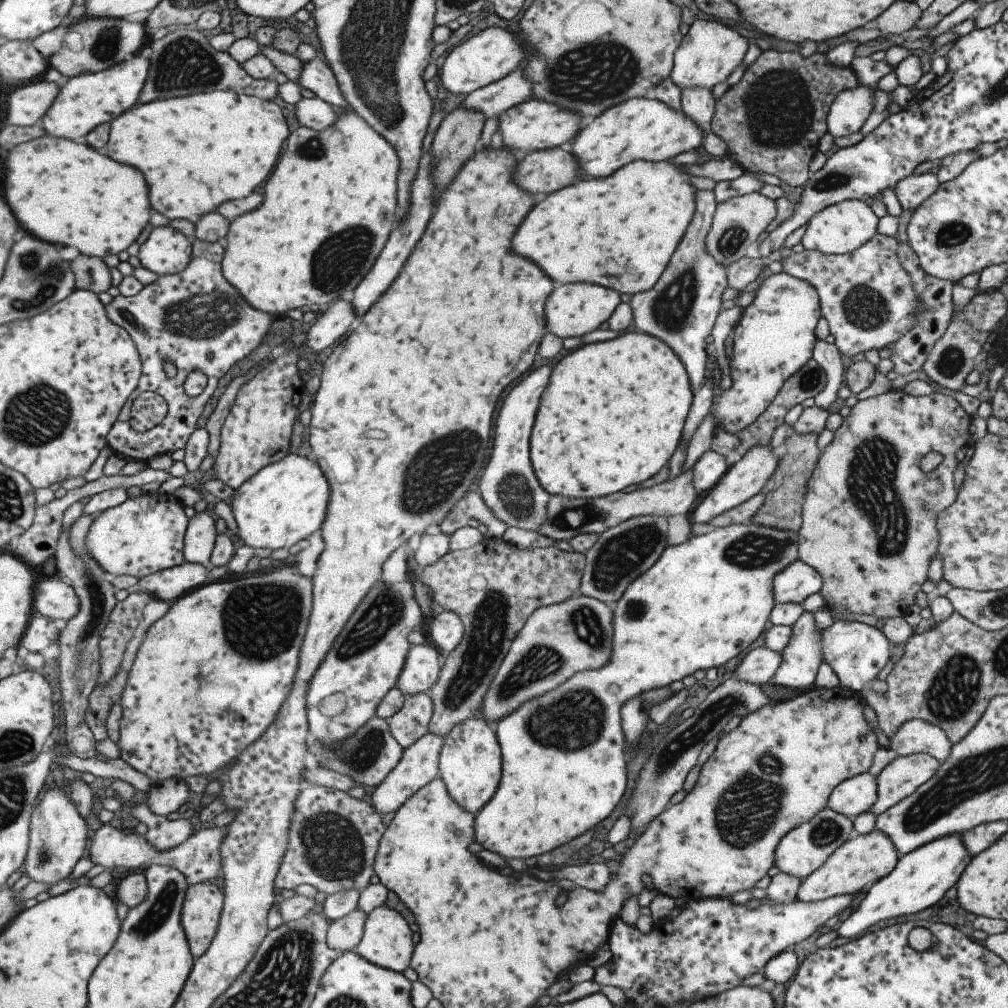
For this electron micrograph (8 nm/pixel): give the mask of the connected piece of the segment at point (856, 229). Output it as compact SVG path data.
M849 199L829 205L816 212L808 222L800 243L805 249L813 249L831 255L842 255L853 252L853 250L865 244L865 241L868 241L877 233L877 225L878 218L870 209L870 206L867 206L863 201Z

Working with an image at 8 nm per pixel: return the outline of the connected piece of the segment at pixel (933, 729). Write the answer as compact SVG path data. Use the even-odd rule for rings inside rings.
M921 719L905 721L889 738L889 748L893 749L897 756L927 753L939 762L943 762L947 758L951 745L947 735L938 726L923 722Z

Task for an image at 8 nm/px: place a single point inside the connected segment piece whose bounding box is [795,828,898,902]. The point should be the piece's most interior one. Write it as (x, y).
(860, 861)

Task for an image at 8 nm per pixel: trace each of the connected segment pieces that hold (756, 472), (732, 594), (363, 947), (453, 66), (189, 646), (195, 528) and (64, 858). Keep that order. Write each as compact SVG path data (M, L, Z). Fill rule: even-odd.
M770 444L757 445L747 449L740 460L735 462L725 474L709 489L709 492L703 496L695 510L693 510L694 523L708 523L709 520L728 511L730 508L741 504L753 495L756 495L763 488L763 485L769 480L769 477L776 469L778 459L771 453Z
M747 522L741 524L727 525L726 527L717 527L711 532L700 534L696 537L690 537L683 544L677 546L666 546L659 558L637 578L631 581L631 584L623 591L623 594L616 600L616 606L612 610L612 629L610 654L611 662L605 664L603 668L595 672L579 672L573 674L567 682L557 686L555 690L533 698L525 702L521 708L517 708L506 717L500 718L493 726L501 755L501 776L498 780L494 795L489 799L485 806L481 807L474 816L473 830L474 842L477 842L481 848L495 852L505 860L508 858L521 858L532 861L533 858L543 853L552 851L584 832L593 830L598 822L607 818L621 796L625 792L625 754L622 746L624 743L624 734L620 725L620 706L626 700L638 697L640 692L651 691L657 687L667 687L674 680L681 680L684 676L692 675L695 670L707 670L711 667L718 667L725 664L731 658L739 657L741 652L745 652L753 640L763 632L765 622L768 621L769 613L776 603L774 599L772 580L777 573L780 573L786 566L798 559L798 534L795 531L787 529L777 529L760 525L759 523Z
M383 904L366 914L361 938L353 952L387 970L402 972L410 964L415 940L416 937L409 931L409 925L403 917Z
M487 27L449 51L437 72L438 84L453 94L469 94L507 76L527 57L520 37L501 27Z
M281 566L271 572L253 574L237 580L213 580L191 591L188 595L178 598L169 609L167 616L162 616L149 629L149 634L142 641L137 656L129 667L129 678L122 702L124 711L120 724L121 740L119 744L120 756L133 768L152 778L155 784L169 779L183 779L189 776L203 776L213 774L231 762L239 759L239 756L251 747L253 743L267 730L275 713L279 710L284 696L291 691L295 669L297 668L299 647L302 646L305 624L308 624L309 608L311 604L311 577L299 574L295 566Z
M210 509L196 513L188 526L185 539L184 555L189 563L197 563L207 567L214 567L212 554L218 537L215 518Z
M51 785L45 788L32 816L30 847L23 870L32 880L53 885L72 876L80 860L89 852L93 833L87 828L87 822L81 818L71 798Z

